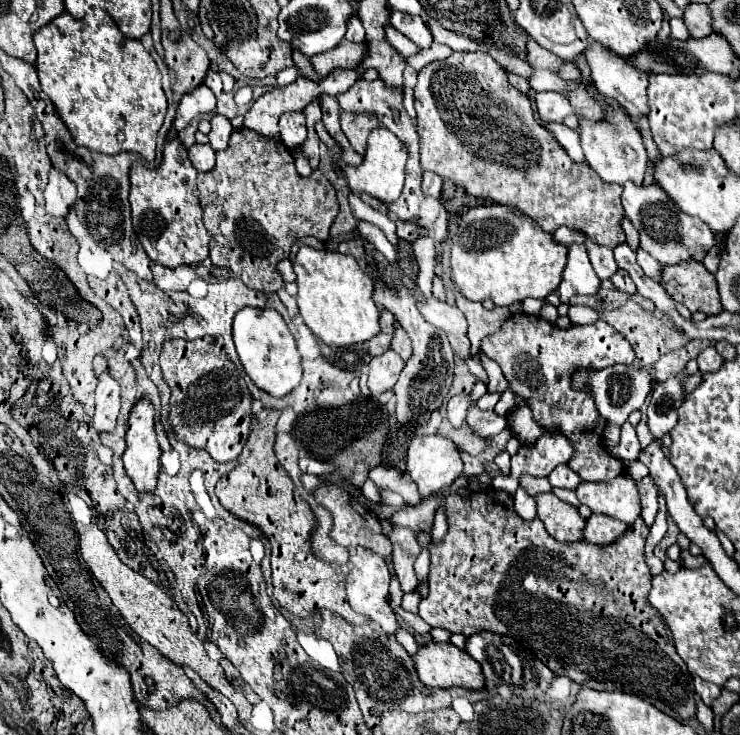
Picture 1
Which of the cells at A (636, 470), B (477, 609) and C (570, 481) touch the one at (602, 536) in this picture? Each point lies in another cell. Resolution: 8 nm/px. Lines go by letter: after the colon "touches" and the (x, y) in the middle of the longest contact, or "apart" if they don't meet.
A: apart
B: touches (608, 543)
C: apart

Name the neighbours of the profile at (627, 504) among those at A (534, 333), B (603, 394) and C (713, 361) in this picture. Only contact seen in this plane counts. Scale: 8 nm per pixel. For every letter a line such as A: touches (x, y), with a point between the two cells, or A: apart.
A: touches (603, 481)
B: apart
C: apart

